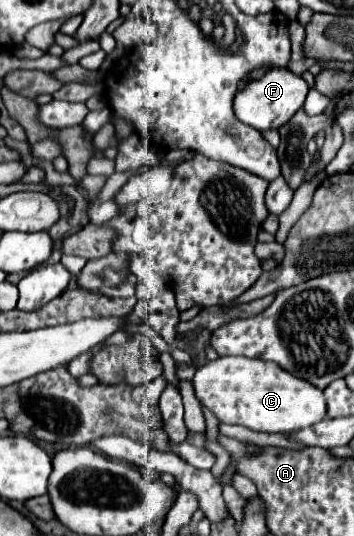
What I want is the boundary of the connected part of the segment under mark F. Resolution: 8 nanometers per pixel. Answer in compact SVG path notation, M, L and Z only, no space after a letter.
M255 69L249 75L249 81L241 83L241 89L235 95L233 109L245 125L251 125L259 131L279 129L303 107L307 91L309 85L289 69Z

